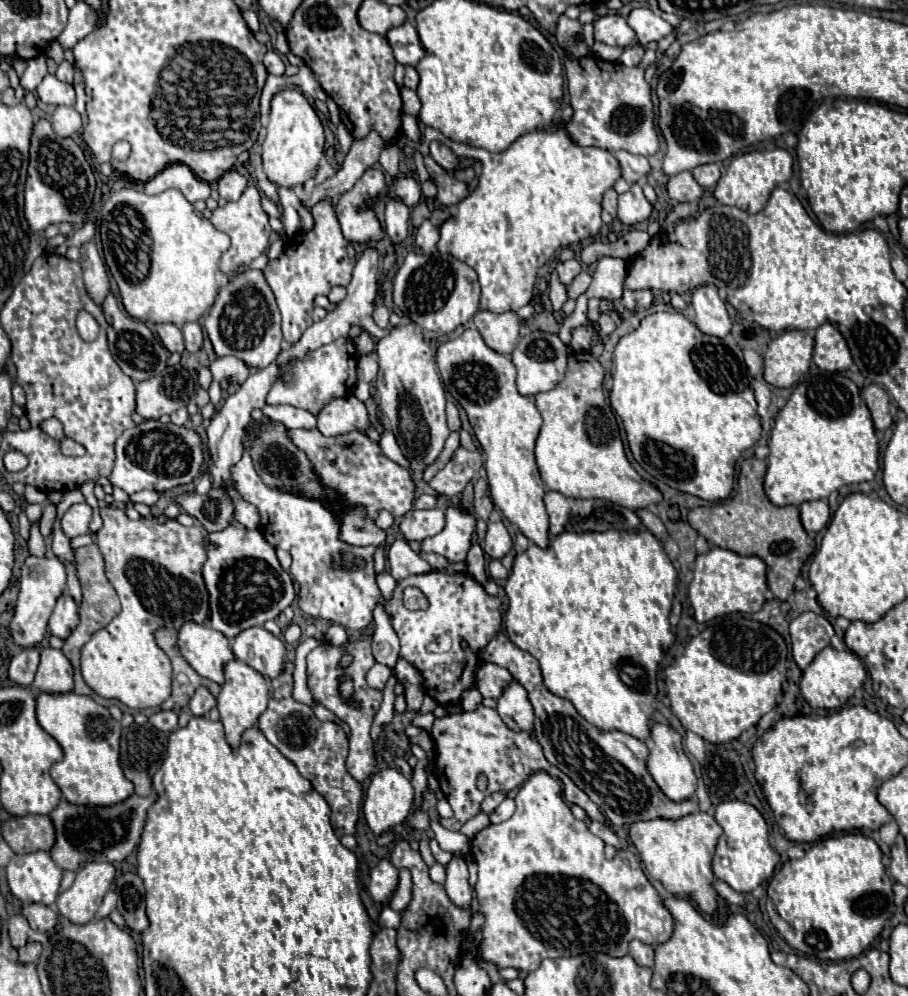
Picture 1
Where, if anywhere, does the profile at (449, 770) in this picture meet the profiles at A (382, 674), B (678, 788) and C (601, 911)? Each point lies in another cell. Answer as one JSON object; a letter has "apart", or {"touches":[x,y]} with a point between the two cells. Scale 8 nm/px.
{"A":"apart","B":"apart","C":{"touches":[552,777]}}

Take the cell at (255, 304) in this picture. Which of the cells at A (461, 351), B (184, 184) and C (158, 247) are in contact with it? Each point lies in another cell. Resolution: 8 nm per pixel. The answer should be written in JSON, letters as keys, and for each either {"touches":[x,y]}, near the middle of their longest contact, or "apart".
{"A":"apart","B":"apart","C":{"touches":[209,309]}}

